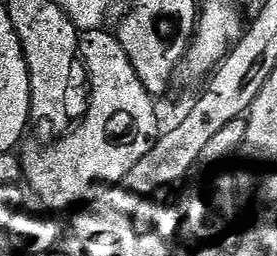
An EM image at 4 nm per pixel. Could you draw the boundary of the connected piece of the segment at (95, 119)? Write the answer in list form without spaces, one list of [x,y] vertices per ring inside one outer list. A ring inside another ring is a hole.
[[[107,28],[82,31],[79,36],[79,58],[82,69],[83,66],[87,69],[87,78],[91,81],[87,113],[74,128],[51,140],[56,142],[43,147],[22,147],[22,177],[25,182],[27,178],[29,190],[31,185],[32,192],[51,212],[67,210],[75,205],[78,207],[100,188],[122,183],[136,158],[151,145],[157,134],[156,99],[147,91],[145,84],[141,84],[137,72],[133,72],[133,64],[129,64],[125,48],[121,48],[118,37],[112,31],[111,34]]]

